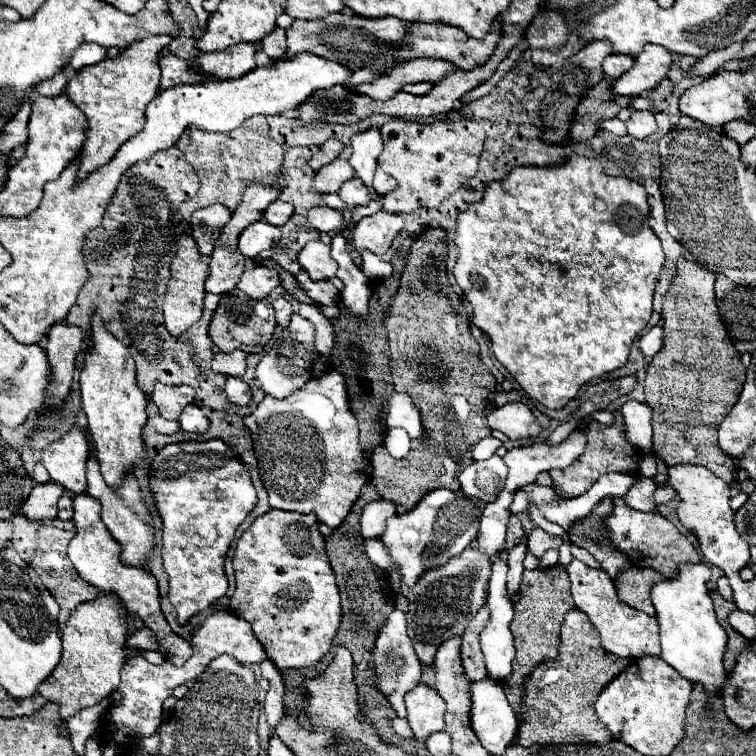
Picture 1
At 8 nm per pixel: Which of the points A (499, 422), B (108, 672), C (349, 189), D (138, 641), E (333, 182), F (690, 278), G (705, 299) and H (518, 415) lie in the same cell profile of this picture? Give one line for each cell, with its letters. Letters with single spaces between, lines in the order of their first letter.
A H
B
C
D
E
F G

